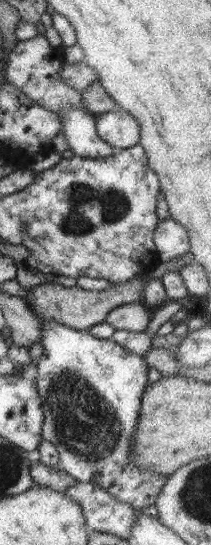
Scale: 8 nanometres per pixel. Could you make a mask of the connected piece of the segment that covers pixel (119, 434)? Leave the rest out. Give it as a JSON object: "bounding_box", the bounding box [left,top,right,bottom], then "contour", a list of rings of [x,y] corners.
{"bounding_box":[32,318,168,510],"contour":[[[47,318],[41,320],[42,334],[38,342],[43,345],[43,354],[36,360],[32,373],[42,401],[42,437],[55,445],[59,453],[59,468],[79,483],[95,483],[103,487],[111,497],[136,510],[155,505],[168,477],[137,470],[130,449],[141,396],[147,385],[149,365],[145,357],[126,350],[113,339],[95,337],[88,330],[76,330]]]}

